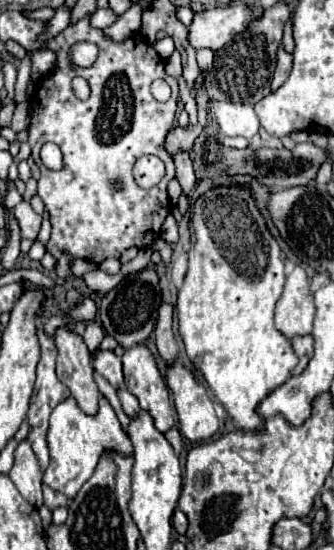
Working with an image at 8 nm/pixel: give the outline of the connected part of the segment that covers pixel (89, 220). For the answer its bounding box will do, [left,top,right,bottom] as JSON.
[27,16,179,278]

